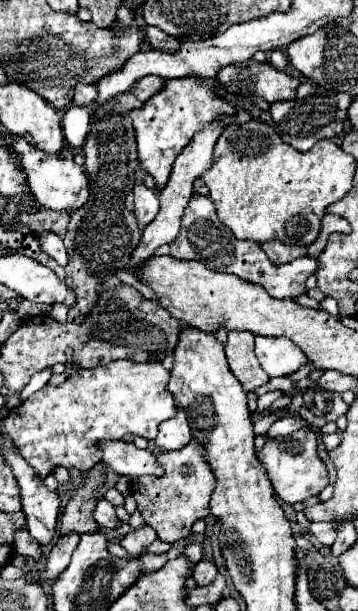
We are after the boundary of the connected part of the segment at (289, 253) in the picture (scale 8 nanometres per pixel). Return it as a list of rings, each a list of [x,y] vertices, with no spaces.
[[[276,240],[274,242],[264,242],[262,250],[268,254],[268,258],[274,264],[286,264],[286,262],[292,262],[296,258],[294,246],[286,246],[286,244],[280,244]]]

